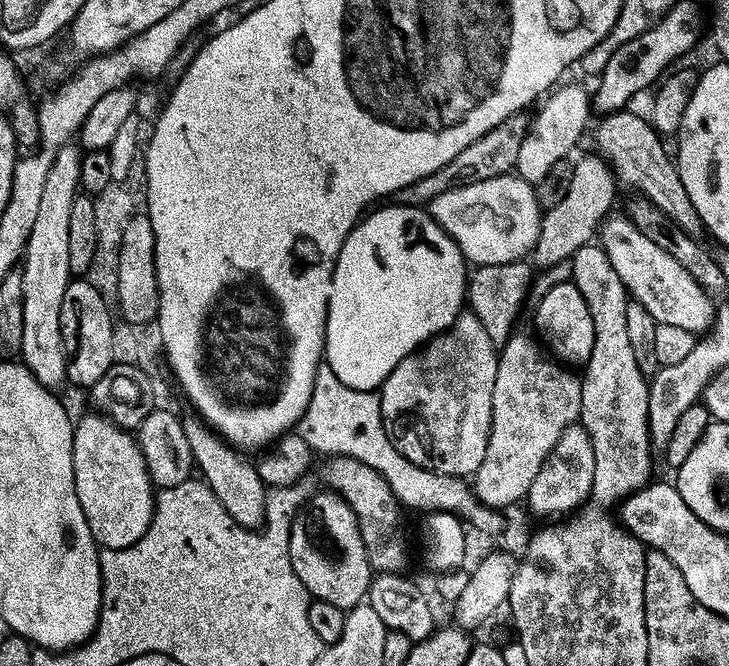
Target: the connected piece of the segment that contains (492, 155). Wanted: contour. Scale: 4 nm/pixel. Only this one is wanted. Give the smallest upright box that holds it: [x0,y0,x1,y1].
[391,113,529,206]

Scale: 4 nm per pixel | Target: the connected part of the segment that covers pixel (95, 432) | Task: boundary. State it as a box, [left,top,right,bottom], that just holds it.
[72,414,154,549]

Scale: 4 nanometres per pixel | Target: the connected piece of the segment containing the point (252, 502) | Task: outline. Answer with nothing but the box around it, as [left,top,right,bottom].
[182,415,266,530]

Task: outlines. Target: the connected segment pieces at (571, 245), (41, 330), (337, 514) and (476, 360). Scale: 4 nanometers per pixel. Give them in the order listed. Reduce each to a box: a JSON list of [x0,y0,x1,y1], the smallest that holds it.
[[530,154,618,269],[18,142,81,390],[288,491,374,610],[378,310,498,478]]

